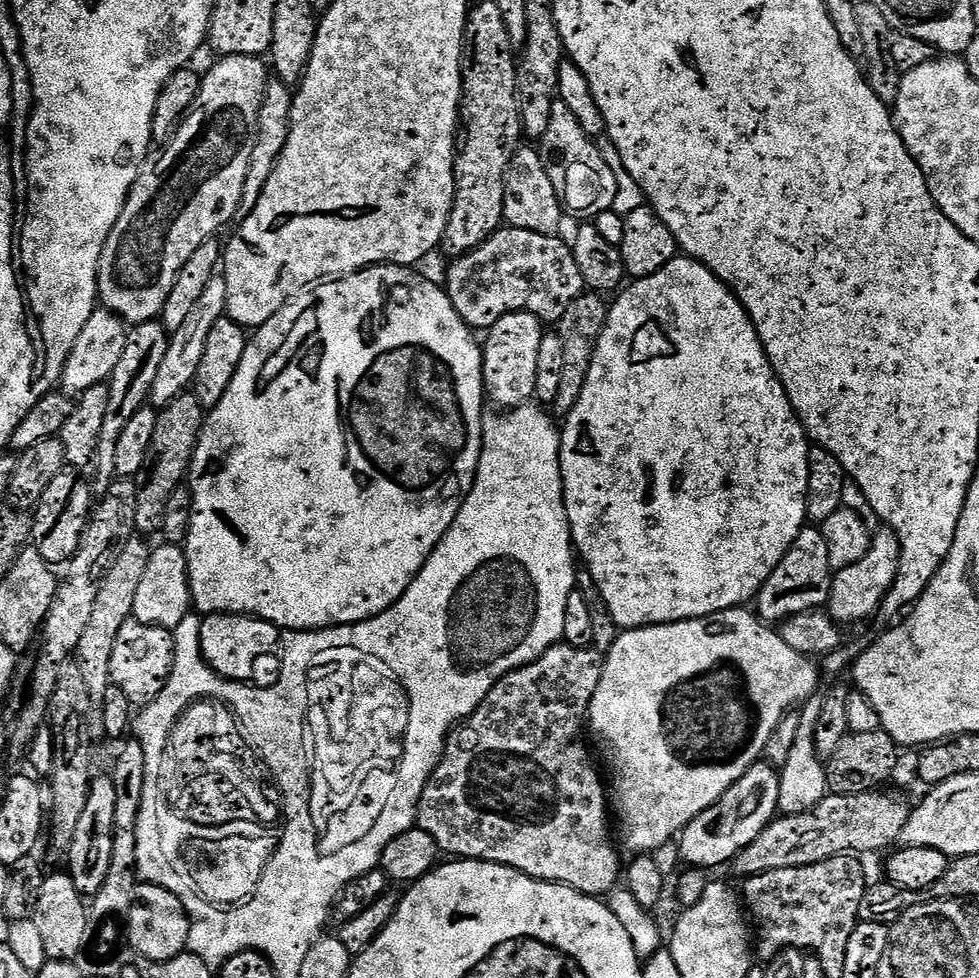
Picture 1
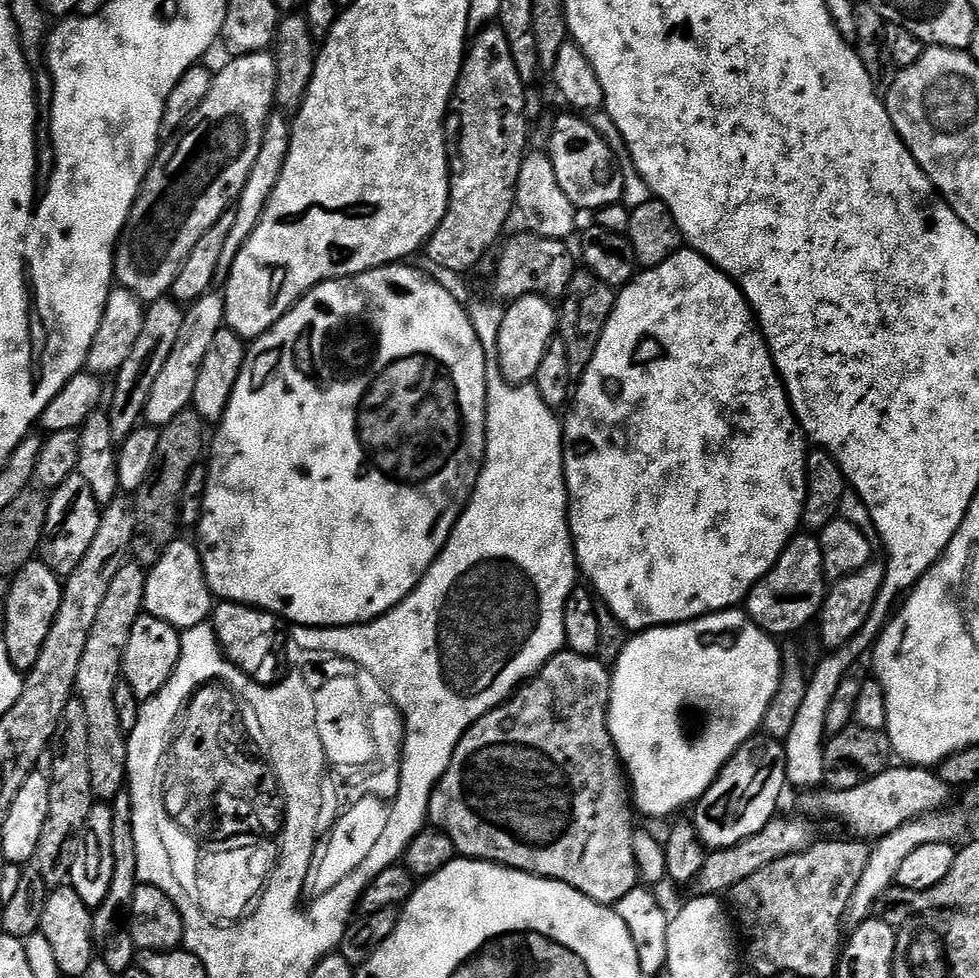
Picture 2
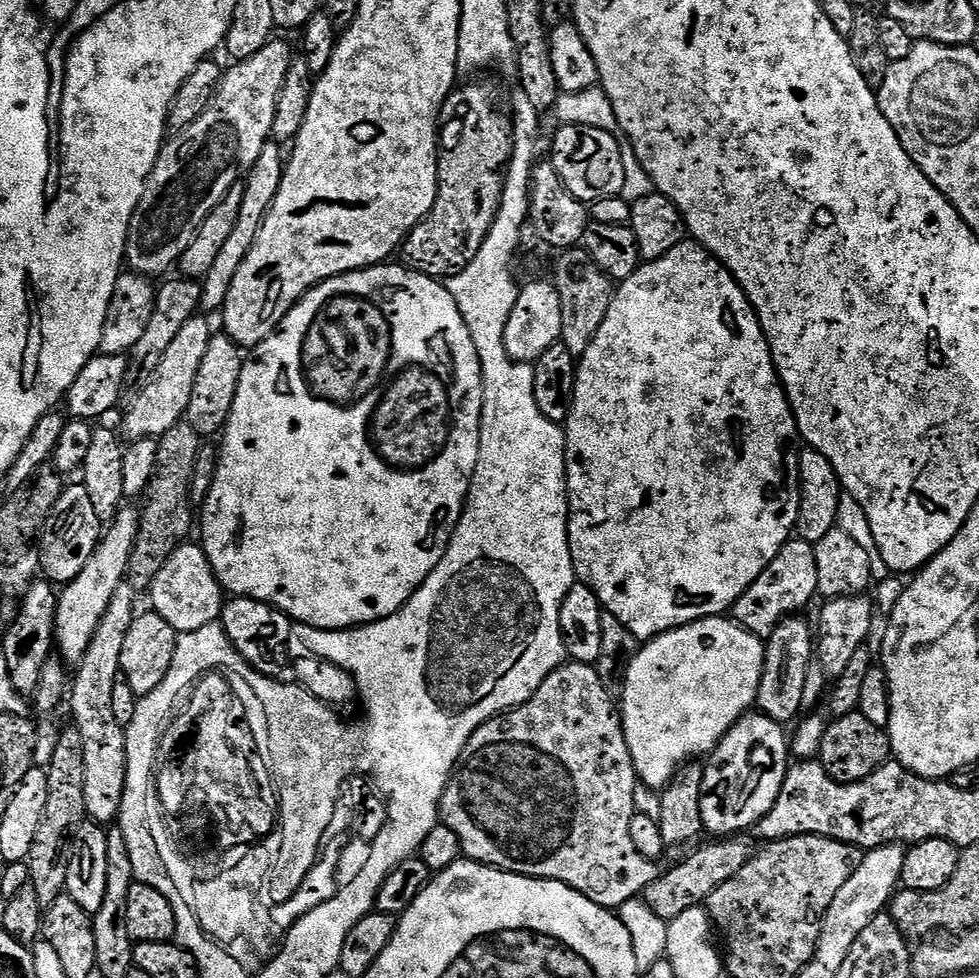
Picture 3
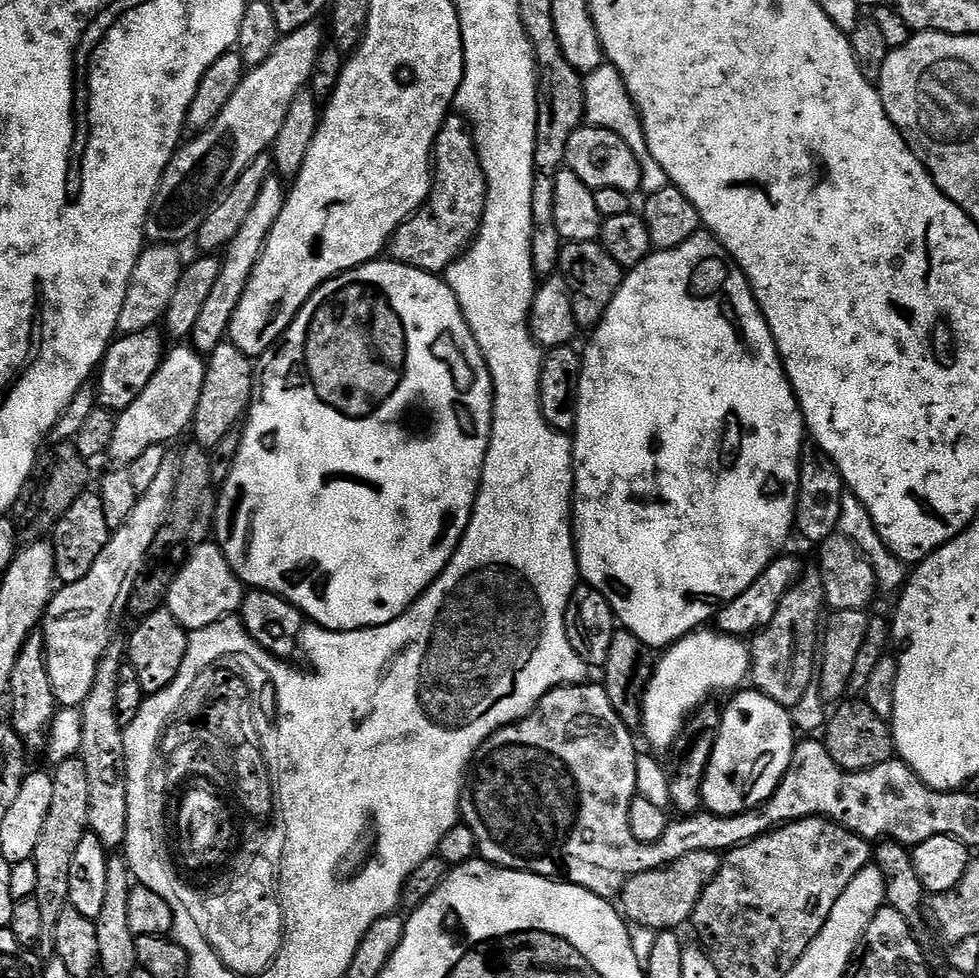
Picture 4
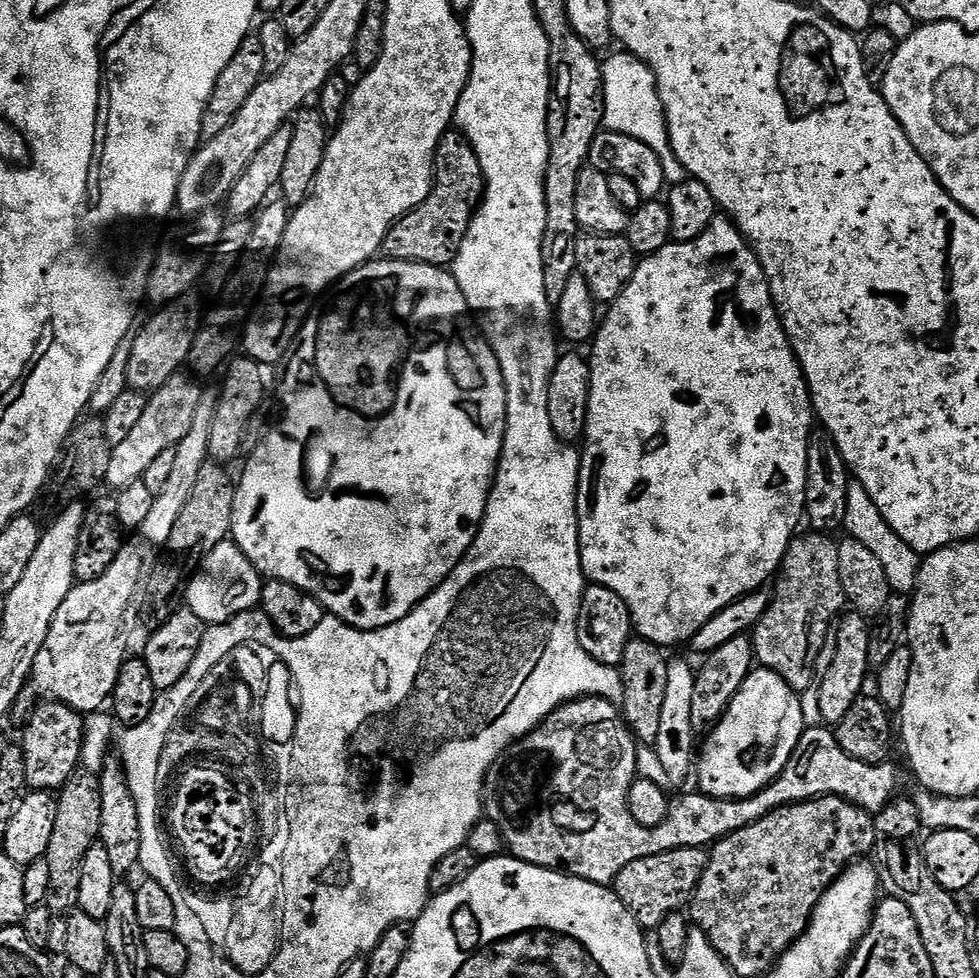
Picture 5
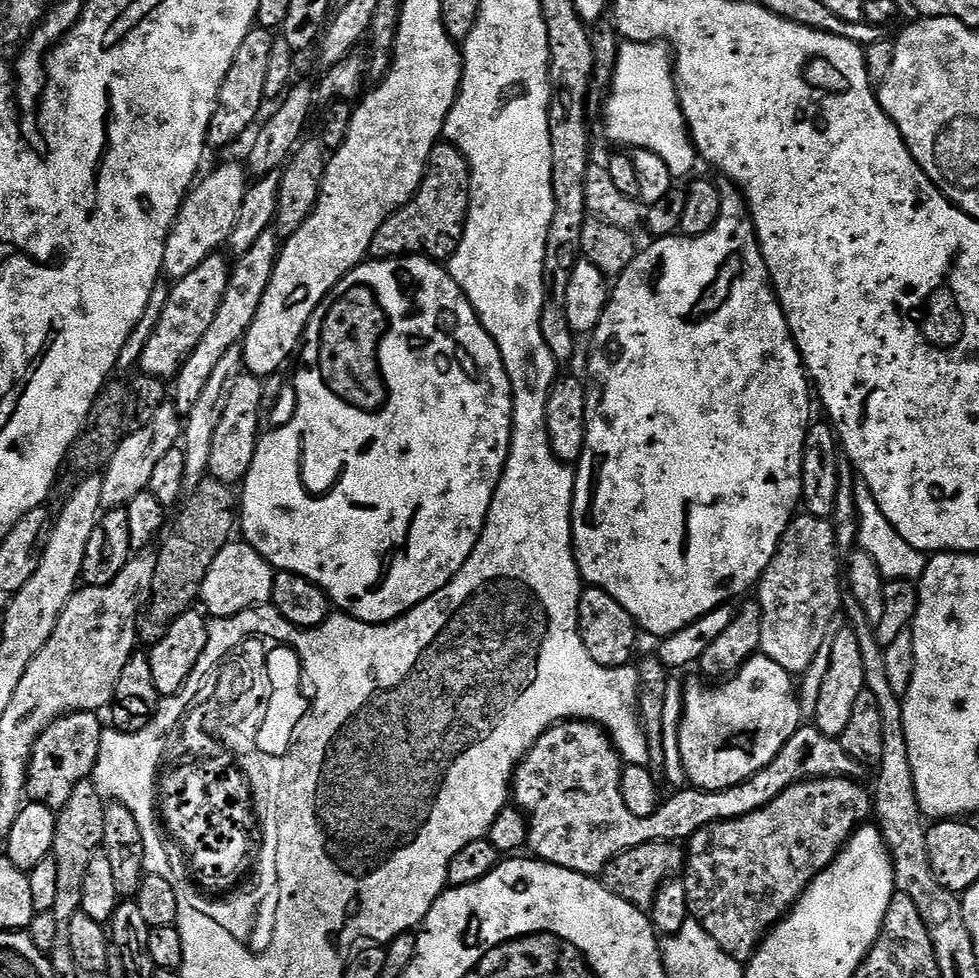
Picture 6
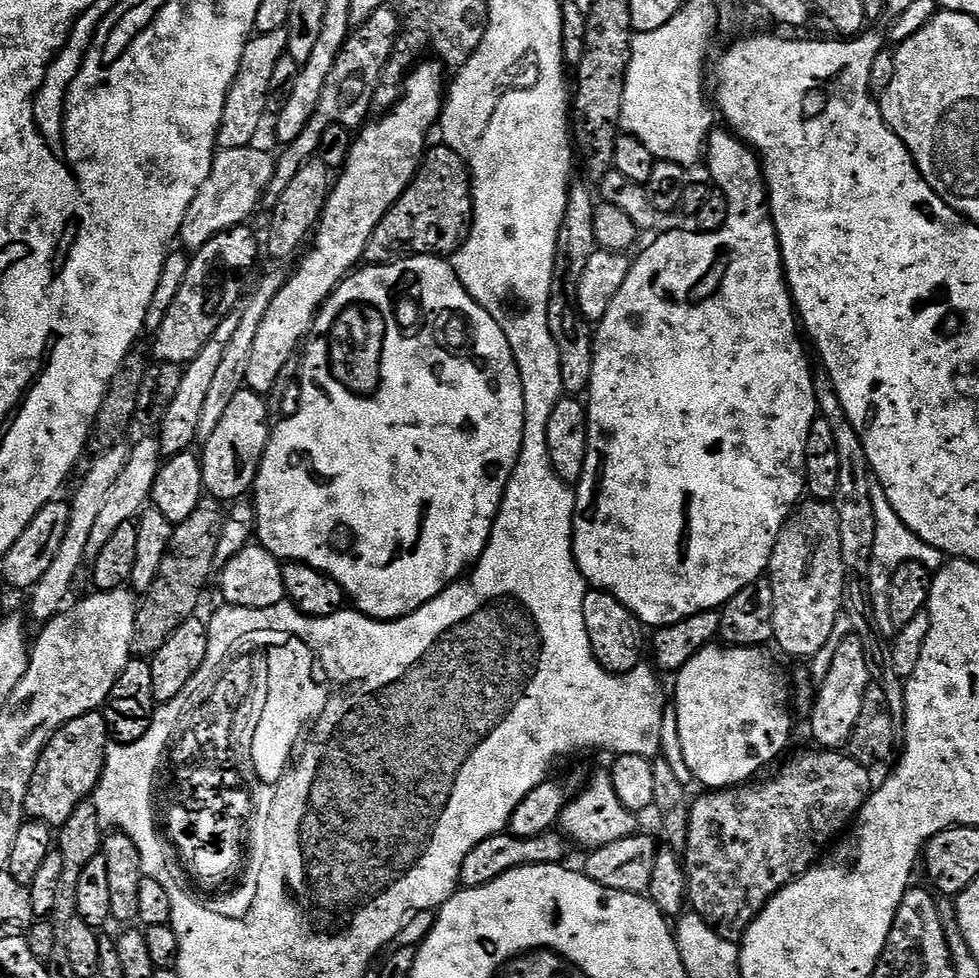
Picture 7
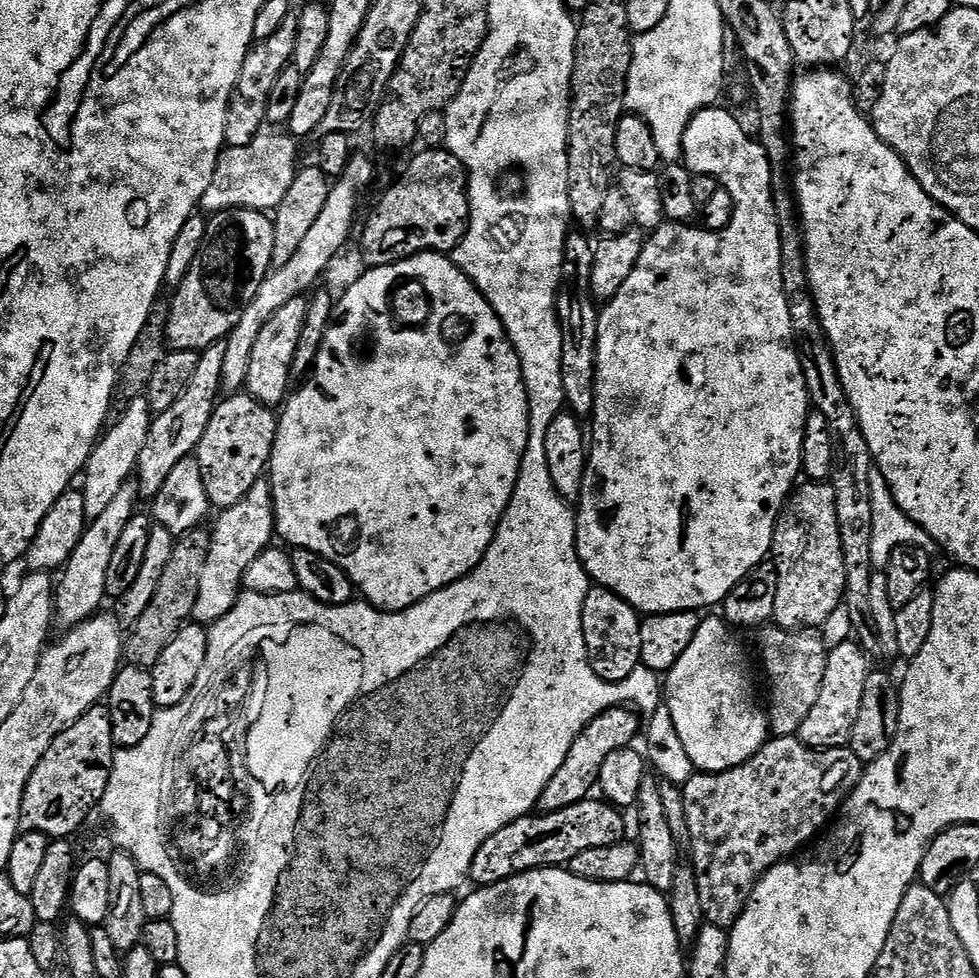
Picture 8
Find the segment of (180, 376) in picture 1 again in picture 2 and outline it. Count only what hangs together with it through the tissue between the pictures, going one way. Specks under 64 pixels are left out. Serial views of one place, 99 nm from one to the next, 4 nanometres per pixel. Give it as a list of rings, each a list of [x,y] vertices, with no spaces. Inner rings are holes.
[[[216,290],[207,292],[185,311],[182,334],[178,334],[178,342],[174,342],[174,350],[170,350],[170,358],[166,358],[166,366],[162,366],[162,371],[154,381],[154,390],[150,390],[150,398],[146,402],[144,420],[149,425],[166,425],[191,405],[194,386],[198,382],[198,370],[202,370],[202,358],[206,358],[206,350],[210,350],[214,334],[218,334],[218,330],[225,324],[224,298]]]

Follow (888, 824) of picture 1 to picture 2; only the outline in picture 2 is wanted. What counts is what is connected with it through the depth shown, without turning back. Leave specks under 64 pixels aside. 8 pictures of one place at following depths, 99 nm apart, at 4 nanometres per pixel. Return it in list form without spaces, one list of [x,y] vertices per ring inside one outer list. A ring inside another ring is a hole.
[[[797,814],[789,820],[772,819],[769,824],[758,834],[738,842],[732,848],[721,848],[709,851],[705,866],[695,880],[694,888],[702,896],[720,896],[721,894],[731,893],[738,882],[746,882],[750,874],[758,874],[762,866],[770,866],[770,862],[778,862],[778,858],[786,858],[790,854],[798,854],[806,850],[811,844],[817,843],[816,828],[811,819]]]

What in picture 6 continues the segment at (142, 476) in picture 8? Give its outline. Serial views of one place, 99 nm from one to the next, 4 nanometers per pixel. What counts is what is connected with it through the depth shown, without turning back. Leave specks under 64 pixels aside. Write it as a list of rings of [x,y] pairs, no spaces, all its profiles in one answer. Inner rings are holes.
[[[269,230],[246,250],[231,265],[226,294],[222,298],[222,306],[218,306],[218,314],[214,314],[214,322],[210,330],[202,337],[202,342],[194,346],[194,350],[184,359],[180,365],[180,371],[174,377],[176,389],[170,392],[177,412],[186,414],[194,410],[194,405],[202,395],[202,389],[206,386],[206,381],[210,379],[210,374],[216,369],[218,361],[226,355],[226,350],[230,346],[240,344],[244,339],[245,332],[250,330],[250,322],[254,322],[254,314],[258,314],[258,306],[262,306],[262,294],[266,294],[266,286],[270,286],[270,278],[274,274],[276,259],[280,256],[281,241],[275,231]]]

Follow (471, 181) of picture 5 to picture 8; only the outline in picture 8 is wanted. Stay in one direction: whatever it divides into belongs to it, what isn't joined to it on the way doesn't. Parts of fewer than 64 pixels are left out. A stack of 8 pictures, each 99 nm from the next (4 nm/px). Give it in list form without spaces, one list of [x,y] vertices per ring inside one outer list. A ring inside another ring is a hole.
[[[439,147],[418,153],[369,214],[360,236],[360,252],[368,268],[390,266],[420,252],[451,253],[468,232],[468,172],[447,147]]]

